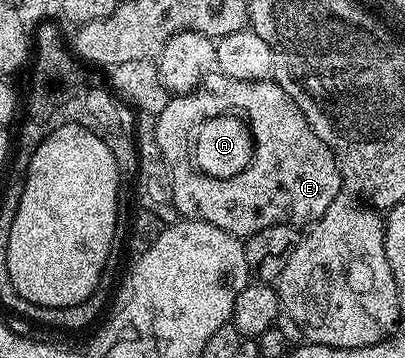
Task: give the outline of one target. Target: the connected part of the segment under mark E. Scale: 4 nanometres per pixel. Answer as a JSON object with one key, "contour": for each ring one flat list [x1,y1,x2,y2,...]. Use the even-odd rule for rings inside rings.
{"contour":[[214,73,207,76,191,93,172,96,167,109,163,109,163,113,156,116,155,141,159,141,159,153,163,153,163,161,167,161,169,166,169,176,173,182,173,204,177,207,178,216,185,219,198,219,200,223,215,225,238,237,248,237,280,223,288,223,301,229,316,223,319,217,323,217,323,213,327,213,327,205,331,205,331,201,335,201,342,194,341,174,335,165,331,149,327,149,327,145,323,145,323,141,319,141,319,137,313,134,311,125,307,117,303,117,297,102,287,97,287,93,283,93,278,83,270,82,269,79,235,81,226,75],[268,111,273,116,265,120,264,115],[232,114,244,117,253,135,255,154,249,163,249,170,230,179,202,175,193,166,191,158,193,137,211,117],[292,155,293,163,285,163]]}

